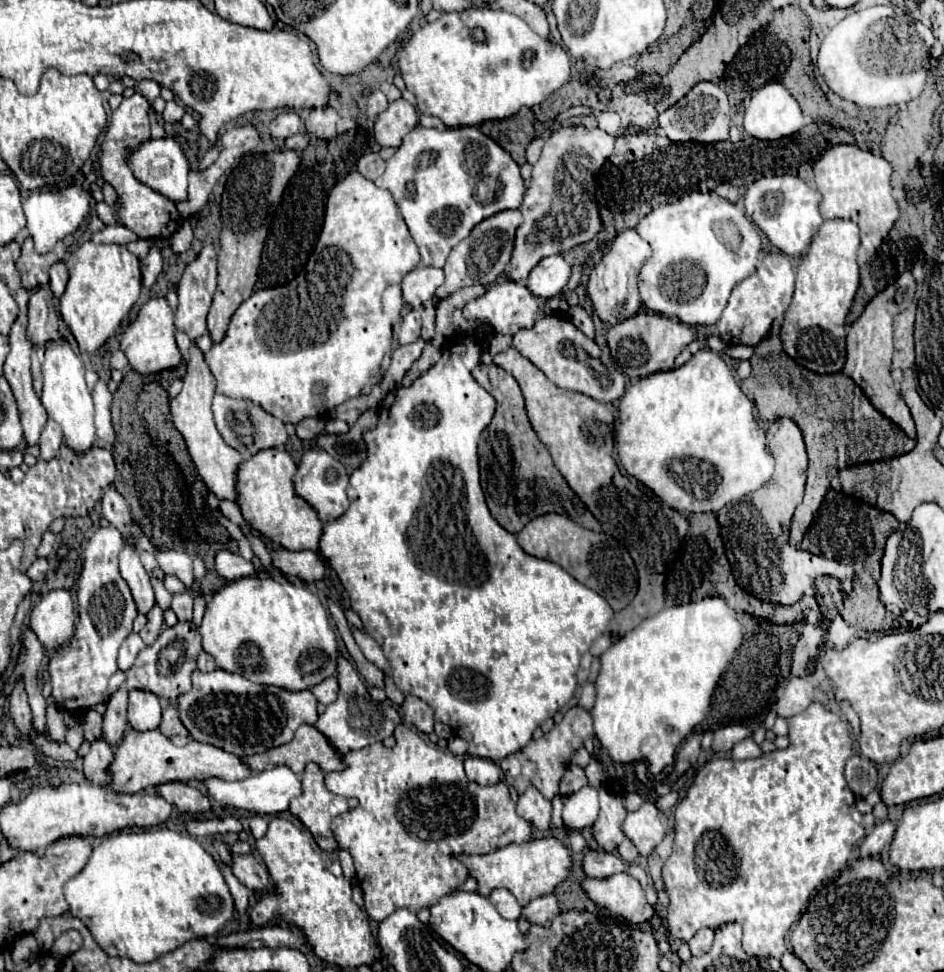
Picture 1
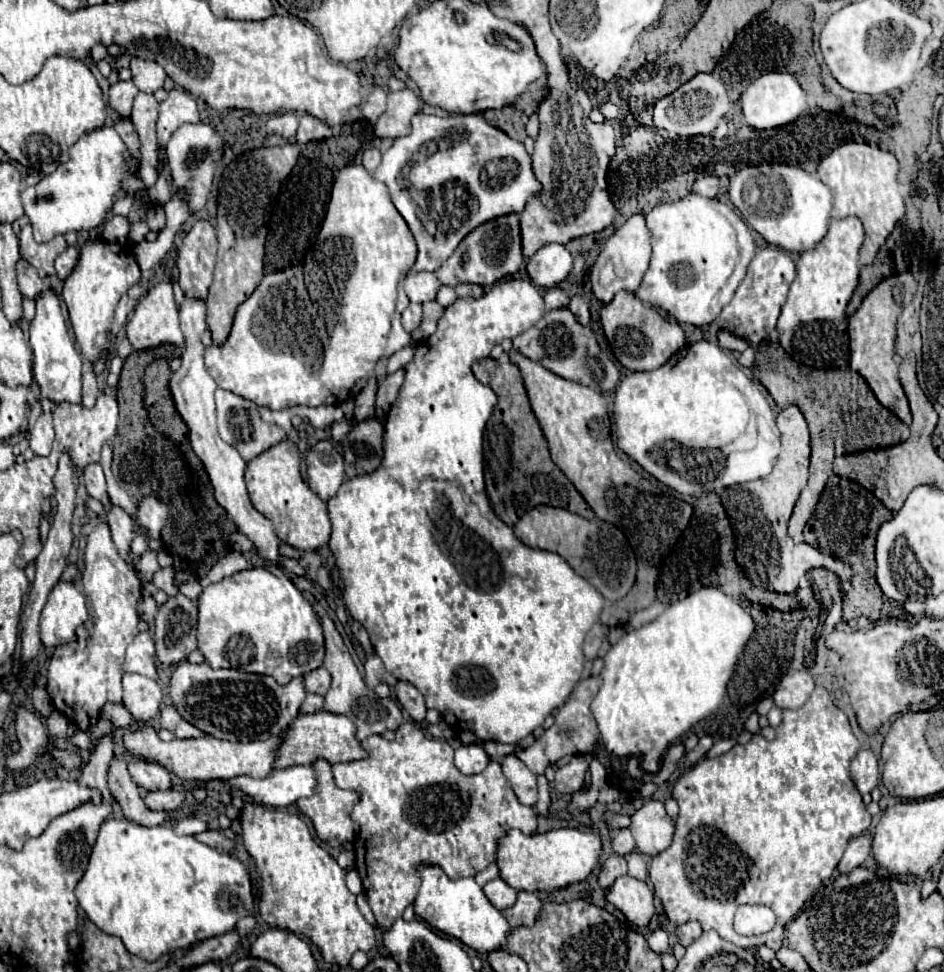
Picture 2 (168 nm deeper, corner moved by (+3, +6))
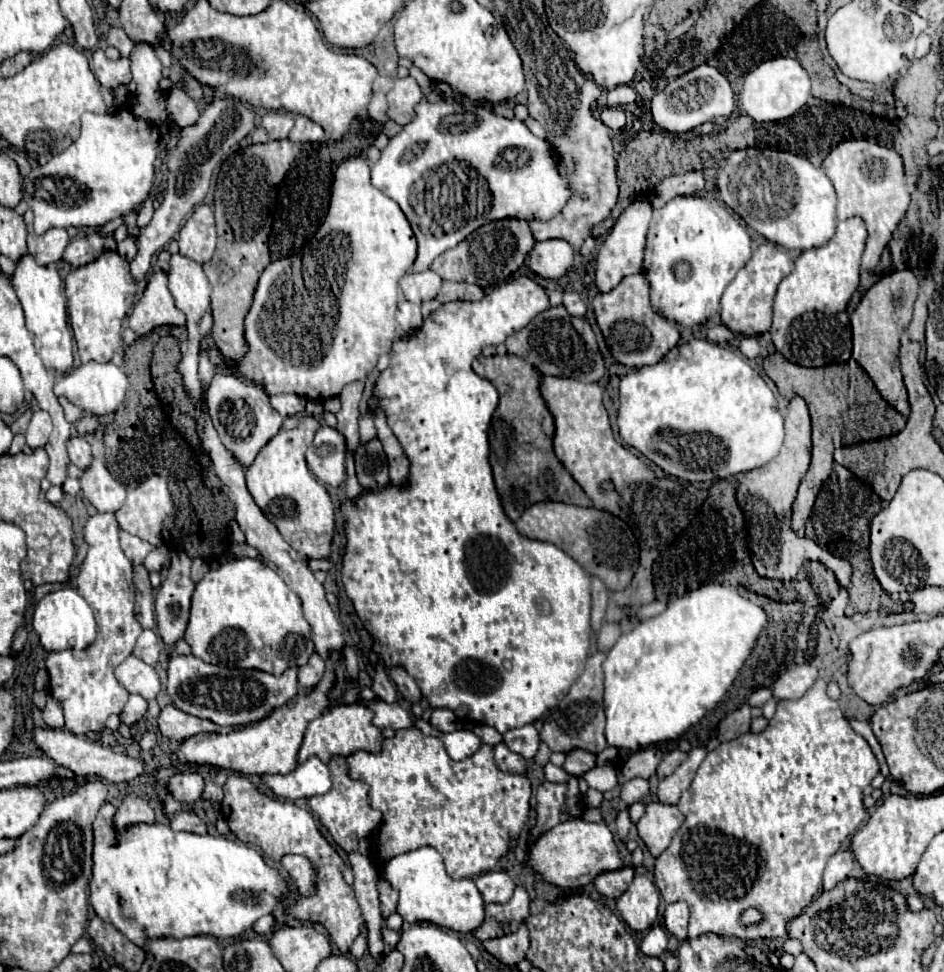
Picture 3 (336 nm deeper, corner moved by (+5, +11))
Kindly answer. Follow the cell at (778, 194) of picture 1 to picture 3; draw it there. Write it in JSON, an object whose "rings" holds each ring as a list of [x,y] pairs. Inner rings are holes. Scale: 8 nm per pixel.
{"rings":[[[746,147],[736,149],[728,155],[718,171],[718,191],[722,201],[736,211],[748,227],[758,231],[768,241],[782,245],[786,249],[814,249],[826,245],[836,229],[836,193],[832,181],[822,173],[820,167],[814,167],[808,159],[776,149],[760,149],[760,147]]]}

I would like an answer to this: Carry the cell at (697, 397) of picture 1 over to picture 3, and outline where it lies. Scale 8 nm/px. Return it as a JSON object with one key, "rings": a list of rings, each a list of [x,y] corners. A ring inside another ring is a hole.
{"rings":[[[694,339],[674,347],[656,365],[622,377],[618,427],[630,447],[636,447],[666,473],[690,483],[712,481],[758,469],[778,455],[784,441],[784,419],[776,405],[772,389],[742,357],[716,343]]]}

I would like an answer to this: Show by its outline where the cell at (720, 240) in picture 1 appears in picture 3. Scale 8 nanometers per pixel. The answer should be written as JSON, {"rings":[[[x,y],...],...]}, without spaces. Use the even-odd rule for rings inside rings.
{"rings":[[[674,197],[664,207],[654,209],[646,239],[644,275],[650,283],[650,299],[654,309],[682,327],[706,323],[710,317],[716,317],[720,313],[720,297],[726,285],[748,263],[750,255],[750,235],[732,211],[706,197]]]}

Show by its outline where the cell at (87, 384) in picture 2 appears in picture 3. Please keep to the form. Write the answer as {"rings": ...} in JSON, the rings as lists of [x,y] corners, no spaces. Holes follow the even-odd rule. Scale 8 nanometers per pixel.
{"rings":[[[60,397],[58,401],[60,401],[62,409],[64,409],[64,417],[66,417],[66,421],[68,421],[68,423],[76,423],[80,417],[84,417],[84,411],[82,411],[80,407],[76,407],[76,405],[68,403],[68,399]]]}

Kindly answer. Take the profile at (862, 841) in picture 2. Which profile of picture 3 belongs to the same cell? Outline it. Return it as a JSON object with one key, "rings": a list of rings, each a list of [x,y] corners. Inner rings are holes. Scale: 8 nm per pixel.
{"rings":[[[846,849],[846,851],[838,851],[834,857],[830,857],[826,869],[824,869],[824,879],[822,879],[822,887],[824,891],[834,889],[840,881],[844,881],[850,871],[854,867],[854,855]]]}

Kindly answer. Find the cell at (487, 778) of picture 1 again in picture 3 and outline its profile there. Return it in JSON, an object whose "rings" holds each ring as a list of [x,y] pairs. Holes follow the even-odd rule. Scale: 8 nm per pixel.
{"rings":[[[464,729],[452,731],[452,733],[440,733],[440,739],[444,741],[448,755],[452,759],[458,759],[458,761],[470,757],[480,747],[478,735],[472,733],[472,731],[464,731]]]}

